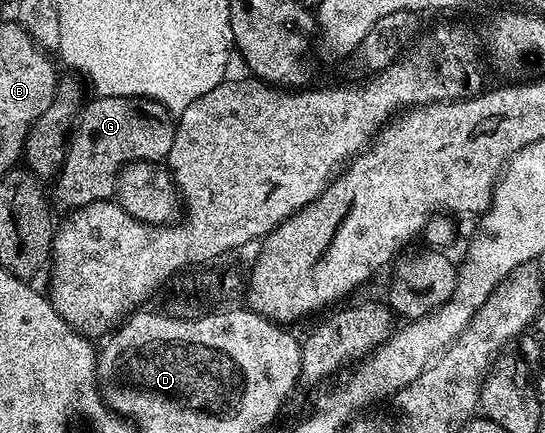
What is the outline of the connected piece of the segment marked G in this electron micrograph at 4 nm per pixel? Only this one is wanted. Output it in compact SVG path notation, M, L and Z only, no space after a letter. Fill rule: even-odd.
M94 96L87 99L76 117L76 123L68 137L66 155L62 158L62 167L53 181L53 207L58 207L62 214L69 214L92 202L110 200L118 191L118 173L127 164L133 160L162 162L169 157L174 145L175 127L171 113L167 112L164 105L155 100L145 100L143 96Z

